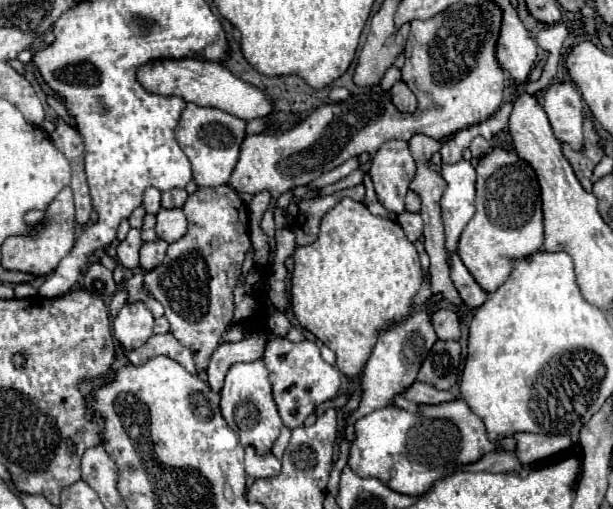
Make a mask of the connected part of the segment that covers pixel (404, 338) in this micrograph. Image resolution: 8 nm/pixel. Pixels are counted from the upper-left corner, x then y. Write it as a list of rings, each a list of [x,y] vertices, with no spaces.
[[[426,311],[412,313],[408,319],[402,323],[394,325],[390,331],[384,331],[378,335],[378,343],[366,363],[366,369],[362,373],[362,399],[358,403],[358,409],[352,411],[346,419],[346,439],[348,443],[354,441],[354,423],[362,415],[370,415],[370,411],[380,409],[380,407],[390,407],[394,405],[394,397],[402,395],[406,389],[412,387],[412,383],[418,379],[418,371],[430,353],[432,345],[436,343],[436,333],[430,325],[430,315]]]

